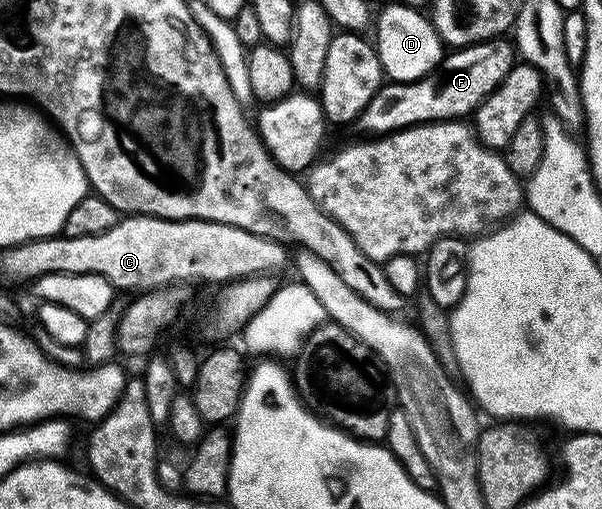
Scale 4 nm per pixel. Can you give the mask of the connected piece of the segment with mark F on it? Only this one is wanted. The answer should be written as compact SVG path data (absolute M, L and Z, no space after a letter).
M505 39L480 41L474 45L466 45L464 49L453 49L446 52L441 58L440 65L433 72L418 81L395 81L382 84L381 90L367 103L359 118L359 125L366 129L369 135L384 135L395 133L398 129L410 129L412 125L430 125L432 121L456 121L468 118L477 112L477 109L503 83L505 76L512 71L515 64L515 49Z

